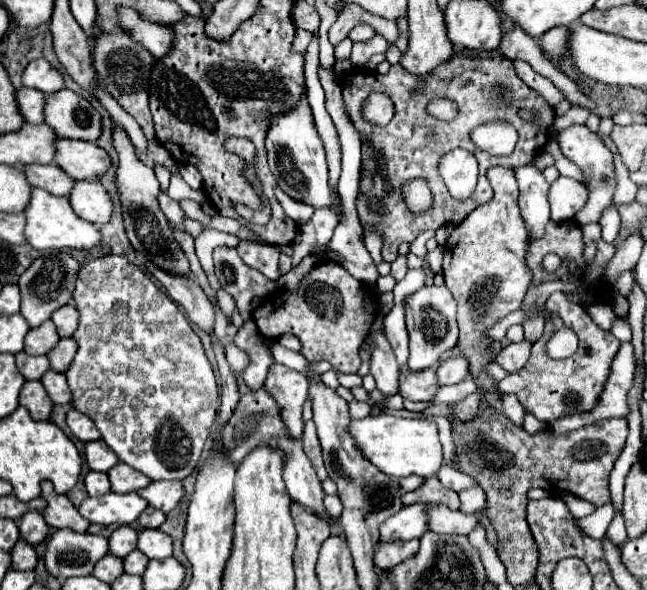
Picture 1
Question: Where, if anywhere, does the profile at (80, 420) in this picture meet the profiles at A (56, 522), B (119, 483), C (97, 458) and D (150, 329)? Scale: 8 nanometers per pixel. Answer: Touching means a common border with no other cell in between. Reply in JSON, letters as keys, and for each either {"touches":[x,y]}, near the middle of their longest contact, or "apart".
{"A":"apart","B":"apart","C":{"touches":[93,440]},"D":{"touches":[90,418]}}

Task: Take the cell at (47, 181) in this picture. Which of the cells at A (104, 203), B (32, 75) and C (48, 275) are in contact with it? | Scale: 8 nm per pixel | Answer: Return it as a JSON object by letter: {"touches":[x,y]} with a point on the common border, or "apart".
{"A":{"touches":[71,188]},"B":"apart","C":"apart"}

